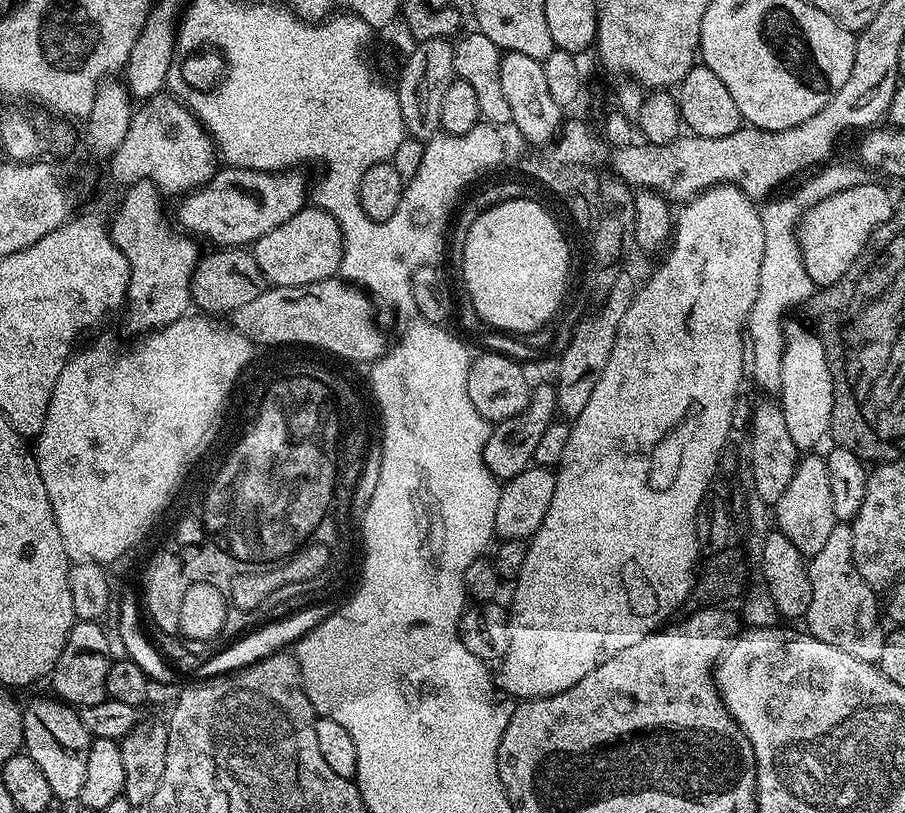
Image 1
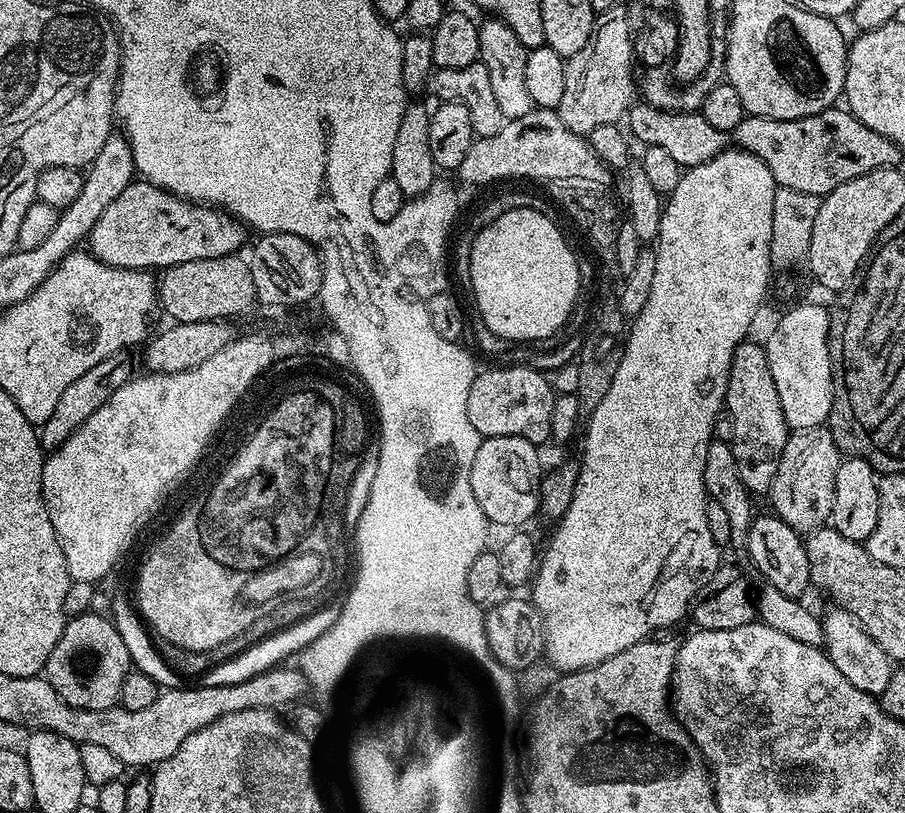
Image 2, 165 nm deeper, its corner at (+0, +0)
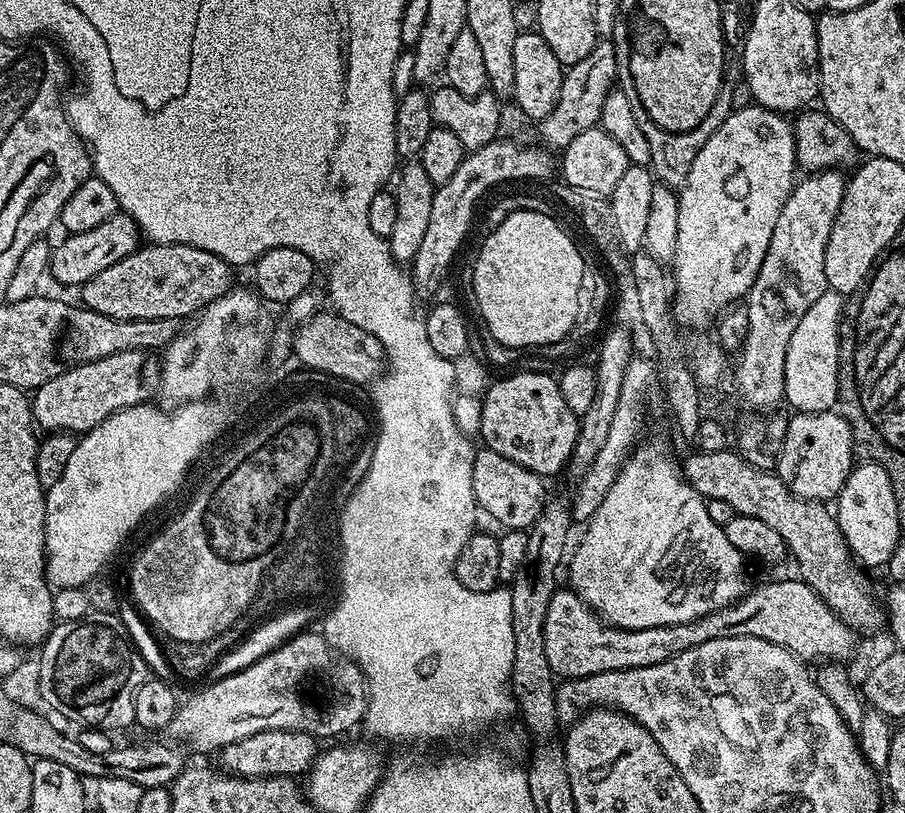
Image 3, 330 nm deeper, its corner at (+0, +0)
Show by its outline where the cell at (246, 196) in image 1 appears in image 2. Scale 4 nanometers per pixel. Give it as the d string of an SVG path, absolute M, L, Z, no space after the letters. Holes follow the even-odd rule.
M143 178L133 179L130 186L126 186L126 190L122 190L122 194L118 194L118 198L114 198L114 202L110 202L110 206L106 206L106 210L102 210L102 218L98 218L98 222L94 222L92 232L88 235L86 244L89 249L96 255L99 260L105 260L110 266L118 266L119 268L143 268L145 270L167 270L178 266L184 262L195 262L198 259L222 258L223 256L235 256L241 250L244 244L245 225L239 223L235 216L225 212L215 206L209 206L203 202L193 202L185 200L182 196L175 196L172 192L166 191L151 184L149 180Z

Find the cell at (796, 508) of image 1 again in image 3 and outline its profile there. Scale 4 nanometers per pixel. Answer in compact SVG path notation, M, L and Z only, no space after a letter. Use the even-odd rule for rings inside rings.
M839 411L796 412L789 419L780 451L778 475L794 495L803 500L835 501L852 467L852 431Z

